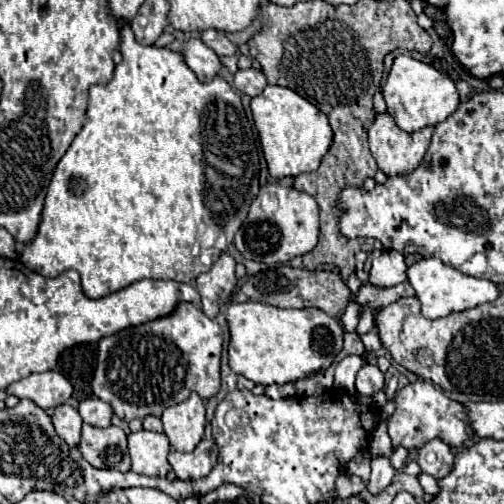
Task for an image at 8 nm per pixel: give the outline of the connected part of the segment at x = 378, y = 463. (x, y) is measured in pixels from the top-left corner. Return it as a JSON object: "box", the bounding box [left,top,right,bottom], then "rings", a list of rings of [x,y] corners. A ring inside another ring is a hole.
{"box":[367,456,397,494],"rings":[[[375,456],[371,460],[371,478],[369,478],[369,484],[367,484],[369,492],[377,494],[377,492],[385,490],[391,484],[395,472],[397,470],[391,466],[389,456]]]}

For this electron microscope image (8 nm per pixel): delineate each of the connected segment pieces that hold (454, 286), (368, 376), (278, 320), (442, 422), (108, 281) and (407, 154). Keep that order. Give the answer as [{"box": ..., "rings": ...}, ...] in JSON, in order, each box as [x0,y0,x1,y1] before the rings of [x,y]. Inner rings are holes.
[{"box":[407,258,499,318],"rings":[[[425,258],[415,262],[413,266],[407,268],[407,278],[415,290],[417,300],[421,302],[421,314],[425,318],[441,318],[451,312],[467,310],[485,302],[493,302],[499,294],[497,286],[485,278],[475,278],[467,276],[453,266],[445,266],[439,258]]]},{"box":[357,364,385,396],"rings":[[[365,364],[359,372],[357,372],[357,392],[363,396],[373,396],[375,392],[383,390],[385,382],[383,382],[383,372],[377,366]]]},{"box":[225,302,343,384],"rings":[[[243,302],[229,304],[225,310],[225,318],[229,324],[231,340],[229,340],[229,366],[237,374],[253,380],[255,384],[287,384],[319,370],[325,370],[333,364],[335,356],[343,350],[343,328],[335,318],[325,314],[319,308],[277,308],[261,302]]]},{"box":[389,380,473,450],"rings":[[[419,380],[419,382],[407,384],[403,390],[397,392],[395,400],[397,400],[397,410],[389,420],[389,436],[391,436],[393,448],[401,444],[407,450],[421,448],[431,438],[441,438],[449,446],[461,446],[467,438],[473,436],[473,430],[465,424],[463,406],[443,396],[443,392],[435,390],[431,382]]]},{"box":[21,24,259,298],"rings":[[[129,24],[121,26],[121,54],[123,60],[121,64],[115,66],[115,76],[109,84],[105,86],[91,86],[89,90],[89,106],[85,112],[85,122],[81,132],[75,136],[75,140],[71,142],[69,150],[65,152],[65,156],[59,160],[51,184],[47,188],[47,196],[45,196],[45,206],[41,212],[41,222],[39,222],[39,230],[37,236],[33,238],[33,242],[29,242],[21,254],[21,262],[41,274],[41,276],[57,276],[63,270],[77,270],[81,274],[81,286],[85,296],[89,298],[103,298],[107,294],[113,294],[121,288],[127,288],[129,284],[143,280],[143,278],[151,278],[151,280],[175,280],[175,282],[191,282],[195,280],[199,274],[209,270],[209,264],[201,262],[201,254],[205,250],[211,250],[219,240],[219,252],[223,252],[231,242],[233,242],[233,234],[239,230],[241,226],[241,212],[245,208],[245,214],[249,210],[251,200],[257,196],[259,192],[259,154],[257,154],[257,144],[255,144],[255,136],[253,136],[253,128],[245,116],[243,104],[241,104],[241,94],[237,90],[233,90],[225,78],[215,76],[211,82],[199,82],[197,76],[193,74],[193,70],[185,64],[183,56],[179,52],[173,52],[169,48],[157,48],[157,46],[141,46]]]},{"box":[369,114,433,176],"rings":[[[377,114],[369,128],[369,146],[377,166],[387,176],[397,176],[409,174],[421,164],[431,136],[433,126],[409,134],[399,130],[389,114]]]}]

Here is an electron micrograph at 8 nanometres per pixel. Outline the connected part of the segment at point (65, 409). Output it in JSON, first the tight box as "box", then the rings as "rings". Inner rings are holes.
{"box":[53,404,81,446],"rings":[[[61,404],[55,408],[53,412],[53,426],[55,432],[69,444],[69,446],[77,446],[79,438],[81,438],[81,416],[75,408],[71,408],[69,404]]]}

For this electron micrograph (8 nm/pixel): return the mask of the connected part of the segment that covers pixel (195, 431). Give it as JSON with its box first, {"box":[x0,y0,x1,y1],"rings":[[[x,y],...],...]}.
{"box":[161,394,205,452],"rings":[[[191,394],[185,402],[165,408],[161,422],[171,448],[177,452],[191,452],[203,438],[205,404],[197,394]]]}

